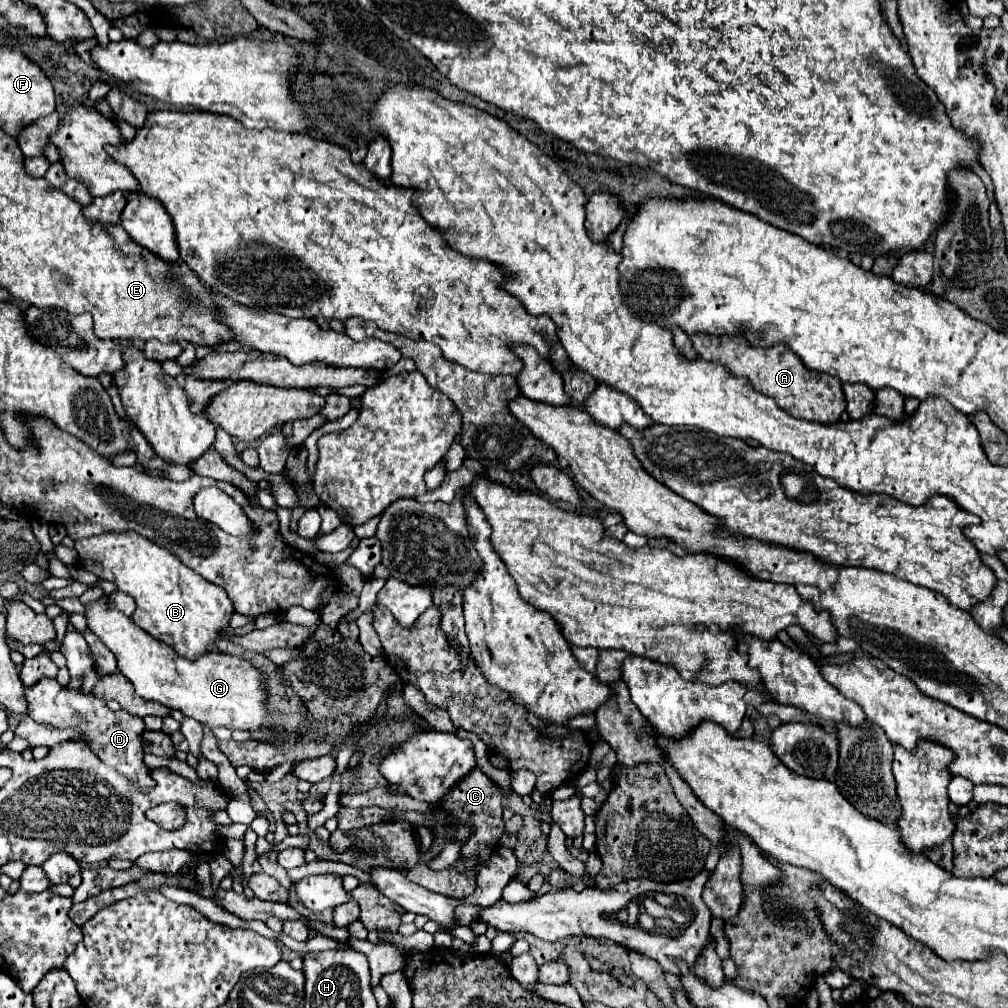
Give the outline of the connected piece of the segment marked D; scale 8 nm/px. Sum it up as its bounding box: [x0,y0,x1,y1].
[26,678,156,794]

